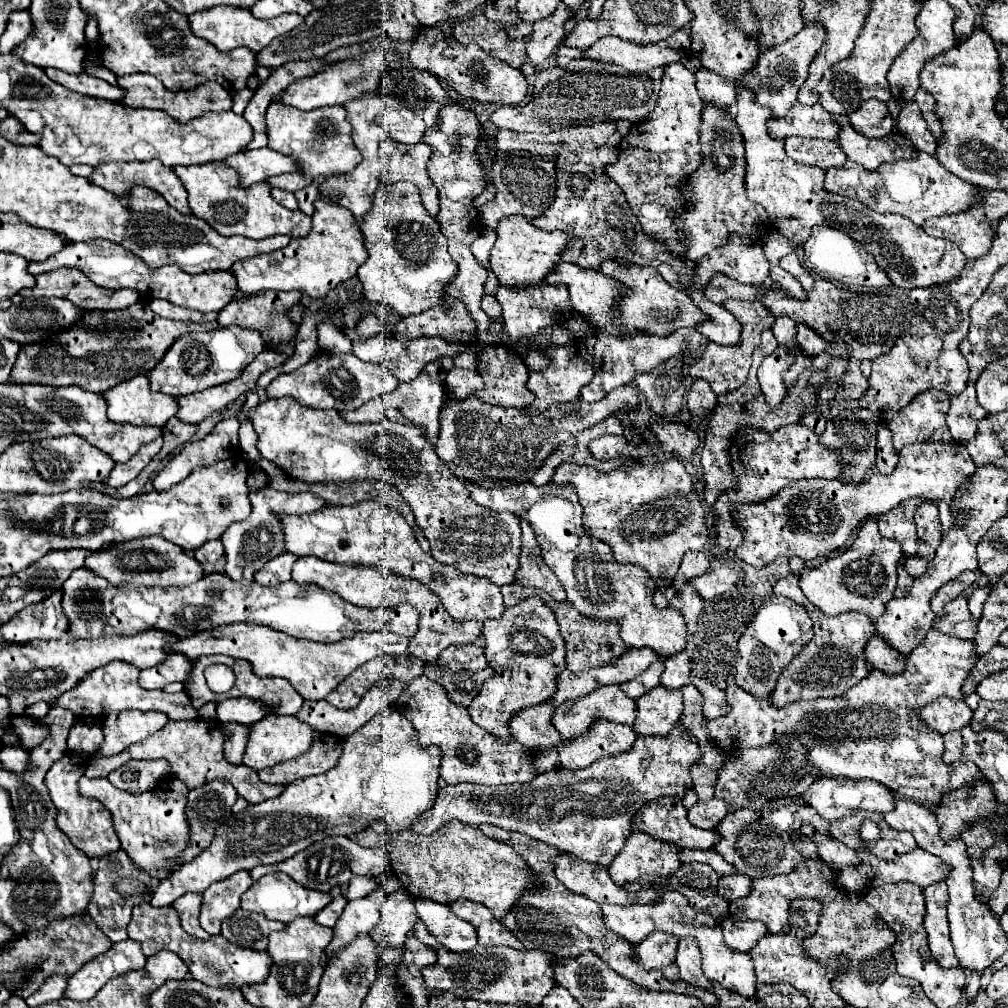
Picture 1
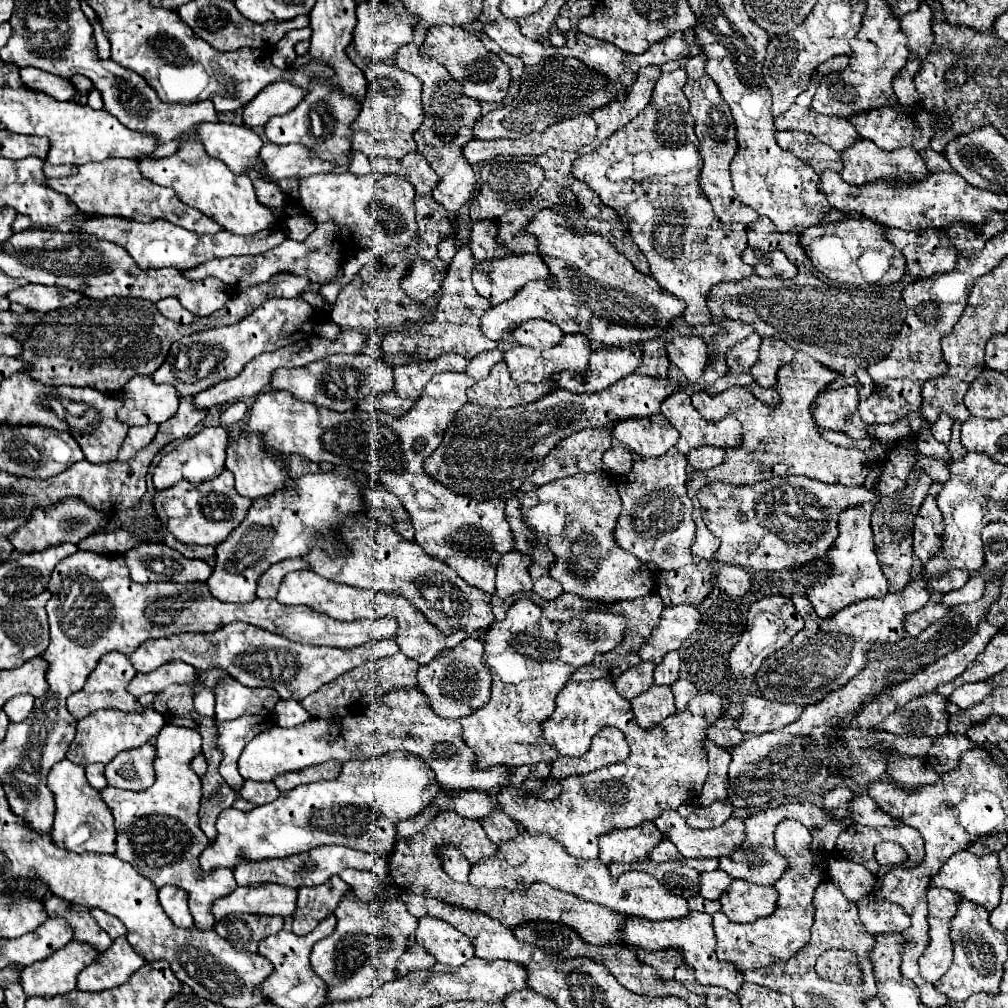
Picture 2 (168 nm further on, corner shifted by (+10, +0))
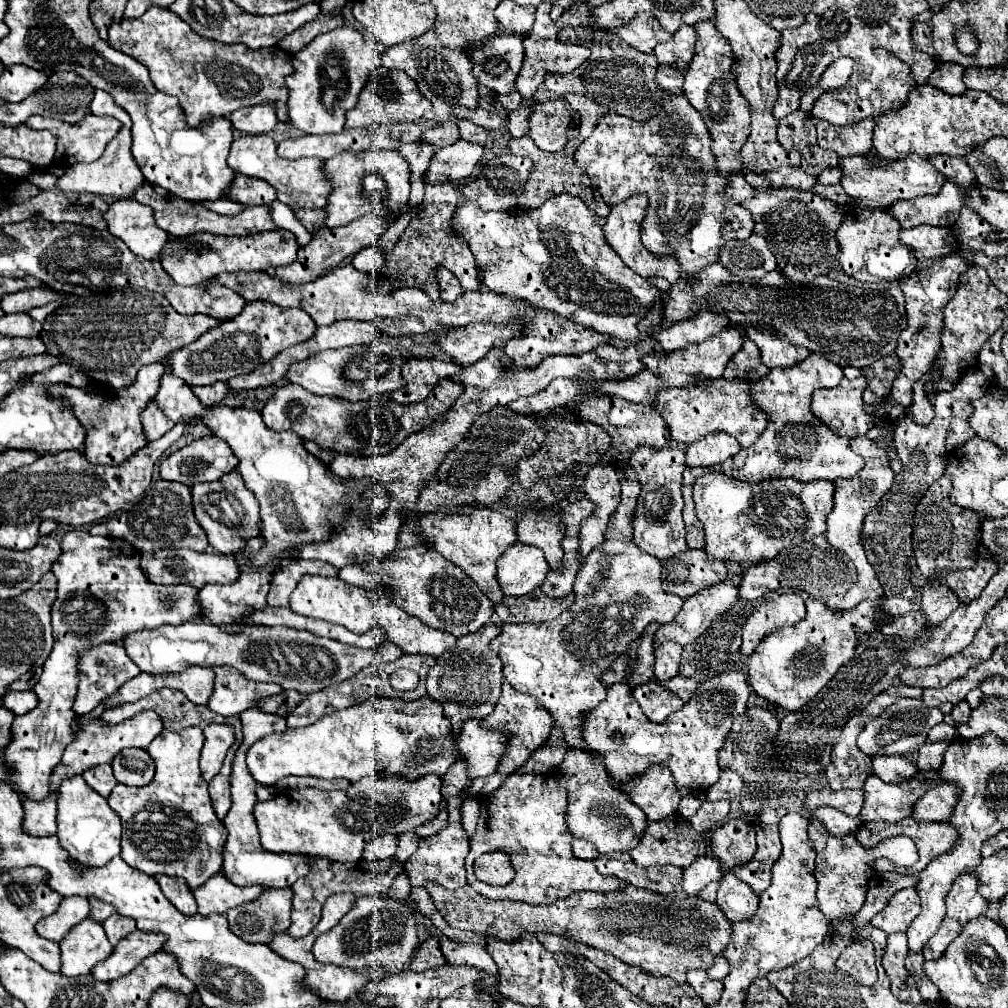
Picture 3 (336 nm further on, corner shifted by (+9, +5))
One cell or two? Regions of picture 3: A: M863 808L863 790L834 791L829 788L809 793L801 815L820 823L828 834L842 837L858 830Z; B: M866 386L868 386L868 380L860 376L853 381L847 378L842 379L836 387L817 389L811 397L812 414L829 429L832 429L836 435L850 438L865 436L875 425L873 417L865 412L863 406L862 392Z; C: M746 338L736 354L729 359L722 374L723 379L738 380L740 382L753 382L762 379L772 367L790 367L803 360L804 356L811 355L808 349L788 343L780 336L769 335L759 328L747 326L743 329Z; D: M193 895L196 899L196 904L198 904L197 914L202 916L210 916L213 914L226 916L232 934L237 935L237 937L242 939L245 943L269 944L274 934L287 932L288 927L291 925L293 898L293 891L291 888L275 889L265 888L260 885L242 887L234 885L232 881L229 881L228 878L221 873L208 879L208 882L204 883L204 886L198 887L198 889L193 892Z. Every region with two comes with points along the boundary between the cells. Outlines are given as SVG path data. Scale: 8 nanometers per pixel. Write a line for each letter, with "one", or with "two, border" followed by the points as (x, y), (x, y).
A: two, border (810, 817), (810, 812), (816, 806), (823, 805), (834, 806), (851, 816), (860, 817)
B: one
C: two, border (746, 337), (757, 346), (760, 360), (768, 368)
D: two, border (265, 888), (258, 898), (230, 908), (225, 915)

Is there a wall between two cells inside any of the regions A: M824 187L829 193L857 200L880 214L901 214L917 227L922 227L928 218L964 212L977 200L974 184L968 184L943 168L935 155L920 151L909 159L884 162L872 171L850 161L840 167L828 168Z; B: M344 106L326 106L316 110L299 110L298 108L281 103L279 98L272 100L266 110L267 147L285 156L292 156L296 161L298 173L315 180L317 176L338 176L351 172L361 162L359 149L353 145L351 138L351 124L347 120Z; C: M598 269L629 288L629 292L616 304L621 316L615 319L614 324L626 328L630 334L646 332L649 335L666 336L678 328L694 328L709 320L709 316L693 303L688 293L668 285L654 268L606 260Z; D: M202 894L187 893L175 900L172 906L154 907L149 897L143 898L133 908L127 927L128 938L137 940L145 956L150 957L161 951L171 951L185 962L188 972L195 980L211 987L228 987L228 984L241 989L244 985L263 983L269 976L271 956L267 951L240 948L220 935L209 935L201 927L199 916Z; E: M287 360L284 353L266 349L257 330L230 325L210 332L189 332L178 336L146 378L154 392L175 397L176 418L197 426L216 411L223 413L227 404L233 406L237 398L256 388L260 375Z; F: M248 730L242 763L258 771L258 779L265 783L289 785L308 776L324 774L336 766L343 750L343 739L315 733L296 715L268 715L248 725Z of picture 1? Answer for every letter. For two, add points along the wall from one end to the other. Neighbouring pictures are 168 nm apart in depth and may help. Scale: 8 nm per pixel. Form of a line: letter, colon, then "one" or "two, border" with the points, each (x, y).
A: one
B: one
C: one
D: two, border (172, 904), (178, 915), (180, 926), (185, 931), (198, 939), (211, 937)
E: two, border (265, 349), (234, 379), (175, 397)
F: two, border (315, 733), (307, 751), (294, 758), (286, 759), (283, 762), (275, 763), (258, 771)

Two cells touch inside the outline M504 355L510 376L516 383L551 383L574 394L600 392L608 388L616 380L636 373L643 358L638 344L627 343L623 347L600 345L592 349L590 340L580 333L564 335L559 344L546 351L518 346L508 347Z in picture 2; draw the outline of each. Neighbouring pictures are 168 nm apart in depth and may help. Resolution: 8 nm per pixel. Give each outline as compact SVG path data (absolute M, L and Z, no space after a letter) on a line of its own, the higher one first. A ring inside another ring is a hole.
M578 333L564 335L559 344L555 344L553 348L546 351L520 346L508 347L508 350L504 351L504 362L507 363L510 376L516 383L551 383L552 375L557 371L584 373L591 357L591 351L590 340L587 336Z
M627 343L623 347L596 347L584 373L557 371L551 384L574 394L600 392L615 384L616 380L636 373L643 355L638 344Z

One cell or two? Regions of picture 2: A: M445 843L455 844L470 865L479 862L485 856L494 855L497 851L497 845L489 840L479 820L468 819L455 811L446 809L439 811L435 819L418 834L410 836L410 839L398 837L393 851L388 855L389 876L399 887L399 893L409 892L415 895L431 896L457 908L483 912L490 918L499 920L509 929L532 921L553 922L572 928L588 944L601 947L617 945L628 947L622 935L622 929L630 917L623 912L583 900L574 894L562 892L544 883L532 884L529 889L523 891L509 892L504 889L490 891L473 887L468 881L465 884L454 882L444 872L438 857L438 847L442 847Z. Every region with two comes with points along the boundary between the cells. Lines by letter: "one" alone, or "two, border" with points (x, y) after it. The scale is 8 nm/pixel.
A: one

